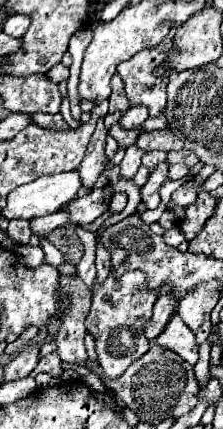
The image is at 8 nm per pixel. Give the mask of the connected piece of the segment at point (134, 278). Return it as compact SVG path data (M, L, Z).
M112 270L104 282L94 280L92 308L86 316L86 330L94 336L98 362L108 378L122 376L124 370L150 348L150 340L144 336L144 326L152 318L152 308L158 300L160 288L146 290L146 286L142 286L142 282L146 282L144 278L146 274L140 270L126 272L122 276L116 276Z

